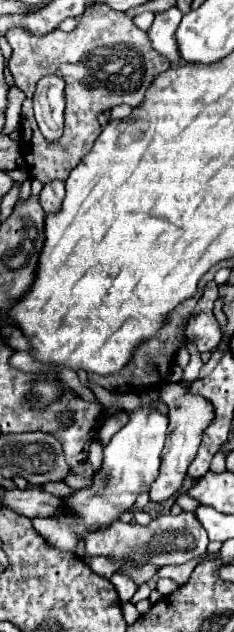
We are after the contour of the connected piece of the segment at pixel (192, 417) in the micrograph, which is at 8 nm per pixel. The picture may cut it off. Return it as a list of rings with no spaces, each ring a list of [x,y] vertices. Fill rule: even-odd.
[[[172,382],[166,384],[166,388],[162,388],[160,398],[168,404],[168,438],[166,438],[166,446],[162,452],[162,466],[160,466],[160,476],[158,480],[154,480],[152,488],[150,488],[150,500],[152,502],[162,502],[166,498],[170,498],[180,486],[182,480],[186,476],[186,470],[190,466],[190,462],[196,456],[198,444],[202,440],[202,432],[206,430],[206,424],[210,424],[210,420],[214,418],[214,408],[210,408],[210,402],[204,400],[202,396],[192,396],[188,394],[188,386],[184,386],[182,382]]]

